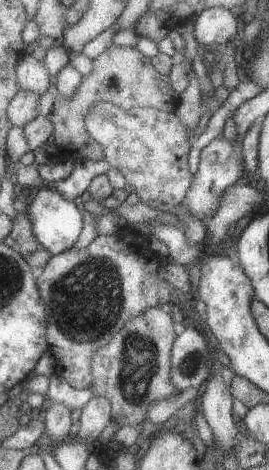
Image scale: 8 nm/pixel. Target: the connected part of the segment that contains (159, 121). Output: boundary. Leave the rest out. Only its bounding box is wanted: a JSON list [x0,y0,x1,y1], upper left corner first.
[84,102,193,213]

